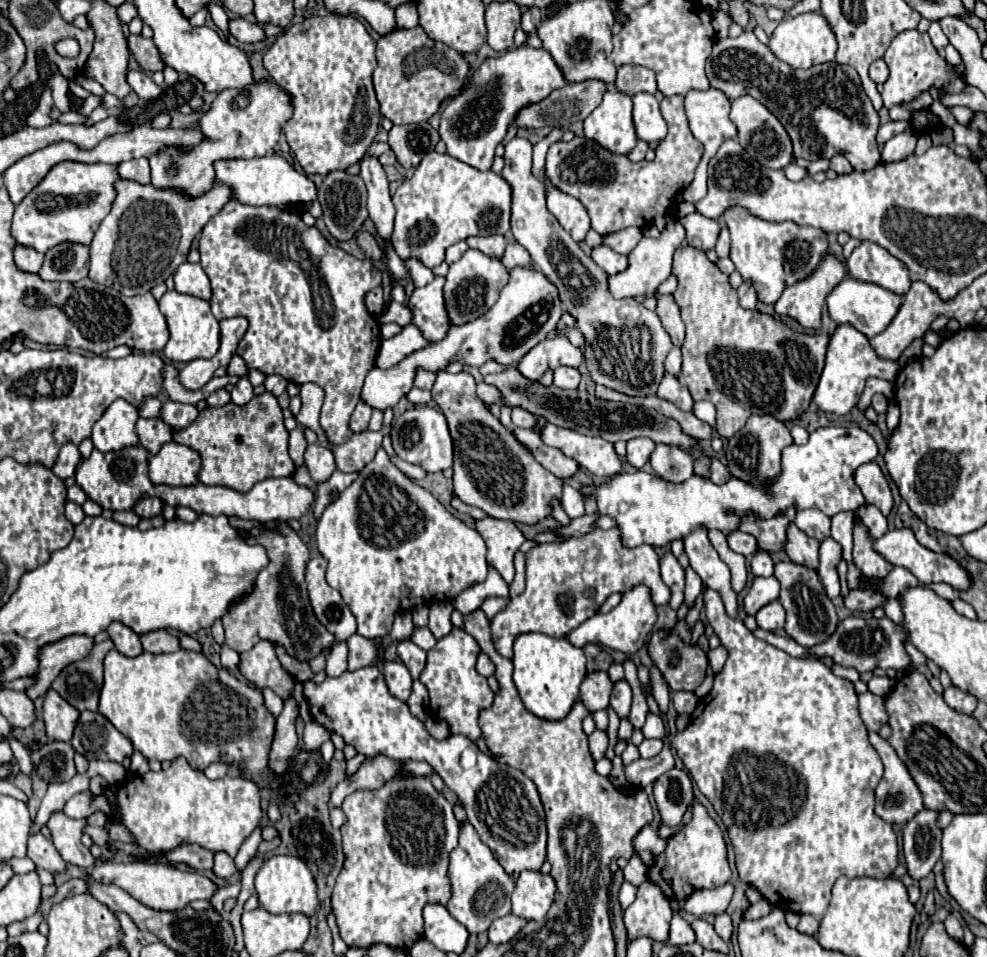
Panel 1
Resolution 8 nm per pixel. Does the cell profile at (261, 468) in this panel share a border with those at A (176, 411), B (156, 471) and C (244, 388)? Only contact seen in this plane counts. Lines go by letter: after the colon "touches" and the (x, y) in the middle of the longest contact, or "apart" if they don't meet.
A: touches (189, 424)
B: touches (193, 449)
C: touches (242, 405)

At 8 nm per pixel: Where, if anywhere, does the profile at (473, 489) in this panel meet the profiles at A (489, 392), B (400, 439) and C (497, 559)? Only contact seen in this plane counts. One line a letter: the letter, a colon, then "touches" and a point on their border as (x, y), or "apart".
A: touches (478, 395)
B: touches (449, 433)
C: touches (501, 519)

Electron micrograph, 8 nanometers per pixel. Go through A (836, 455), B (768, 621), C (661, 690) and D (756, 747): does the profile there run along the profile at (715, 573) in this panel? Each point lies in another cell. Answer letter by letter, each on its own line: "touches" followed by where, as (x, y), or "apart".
A: touches (695, 528)
B: apart
C: apart
D: touches (722, 602)

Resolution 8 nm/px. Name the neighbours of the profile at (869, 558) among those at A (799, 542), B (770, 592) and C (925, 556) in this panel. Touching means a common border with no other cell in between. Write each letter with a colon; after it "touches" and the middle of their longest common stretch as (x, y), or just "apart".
A: apart
B: apart
C: touches (881, 554)

